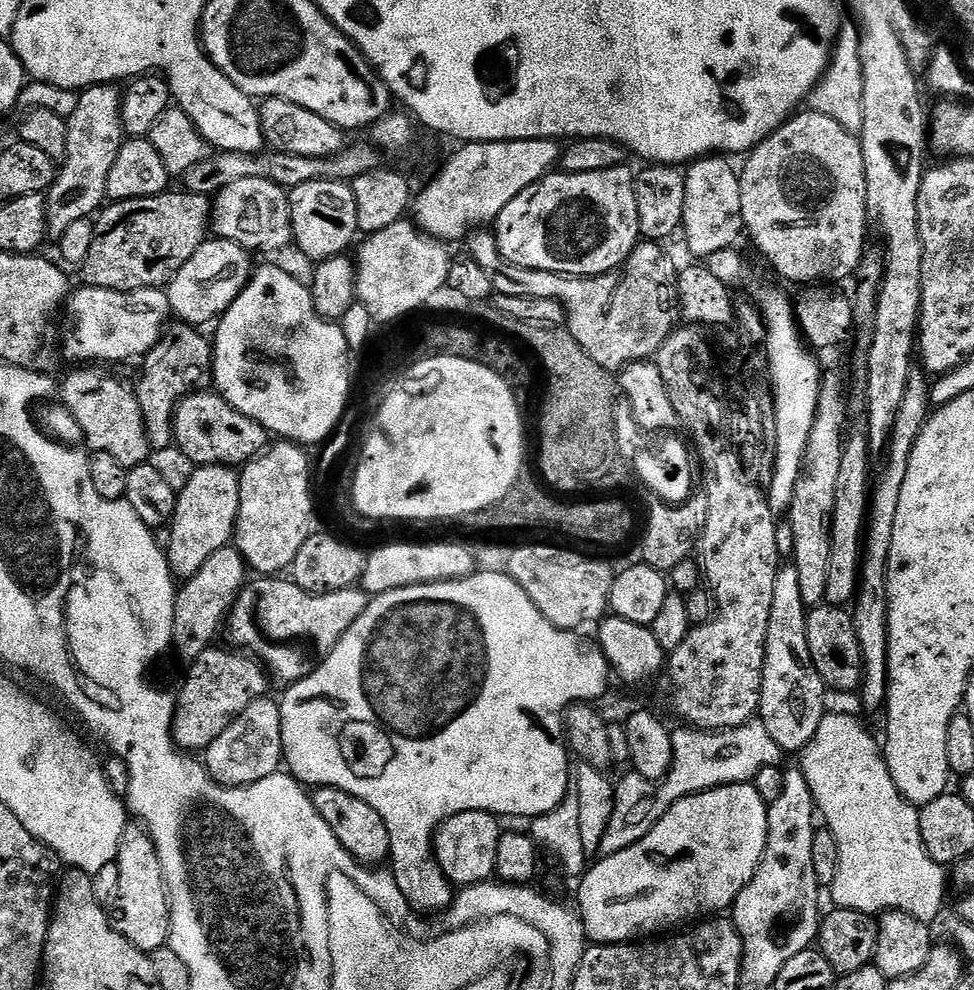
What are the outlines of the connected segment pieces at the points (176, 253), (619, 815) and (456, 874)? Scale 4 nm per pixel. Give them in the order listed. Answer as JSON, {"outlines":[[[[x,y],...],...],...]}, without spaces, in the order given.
{"outlines":[[[[169,190],[150,198],[117,200],[109,203],[95,217],[94,246],[82,265],[82,271],[93,288],[105,288],[115,292],[133,292],[139,288],[164,288],[194,258],[194,250],[202,246],[210,232],[213,201],[187,190]]],[[[749,722],[715,734],[691,726],[680,726],[672,732],[672,765],[663,780],[657,783],[629,774],[621,784],[615,785],[616,805],[606,834],[602,834],[599,855],[606,857],[637,844],[662,819],[666,810],[674,806],[674,802],[696,792],[722,788],[726,784],[747,784],[753,781],[760,768],[775,765],[779,756],[782,756],[781,749],[777,748],[759,722]]],[[[463,812],[450,818],[445,824],[440,825],[434,837],[434,851],[440,869],[446,874],[449,884],[453,886],[467,886],[482,884],[491,881],[496,870],[498,858],[498,838],[502,831],[501,821],[490,812]]]]}

